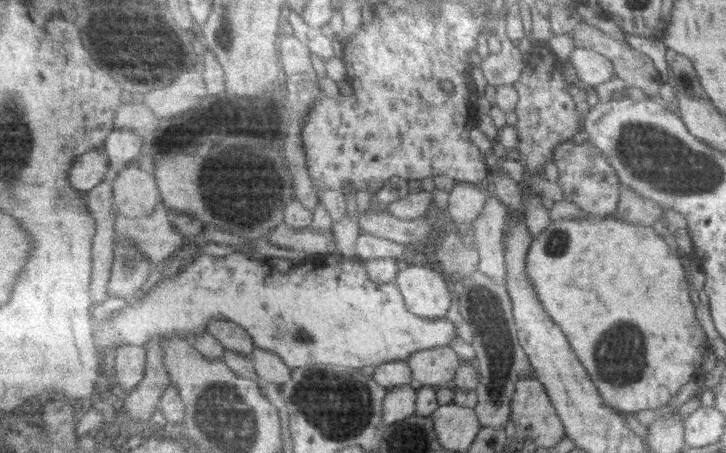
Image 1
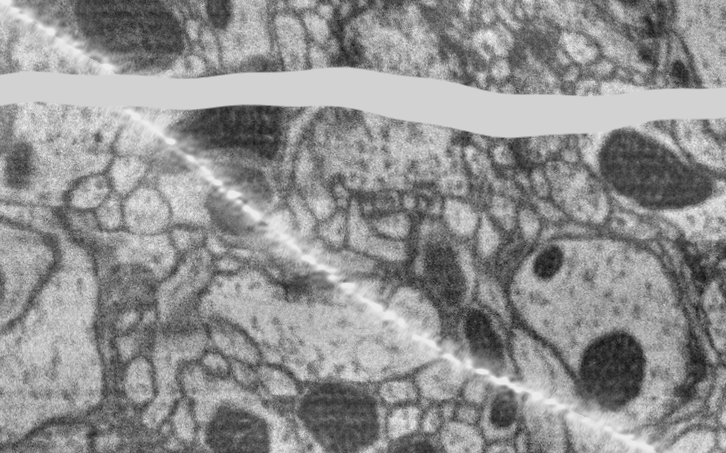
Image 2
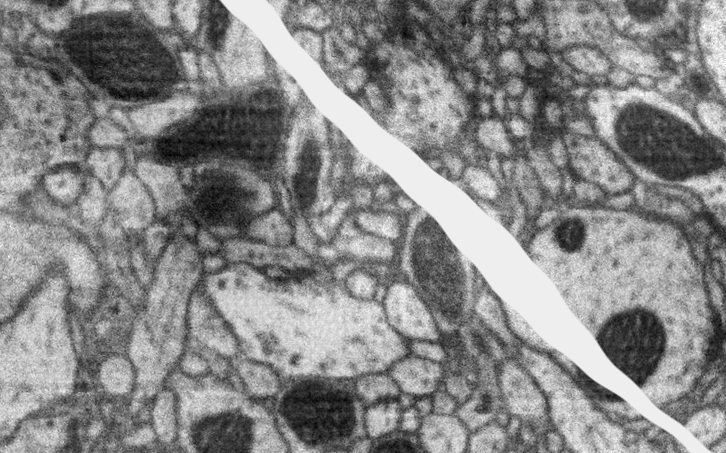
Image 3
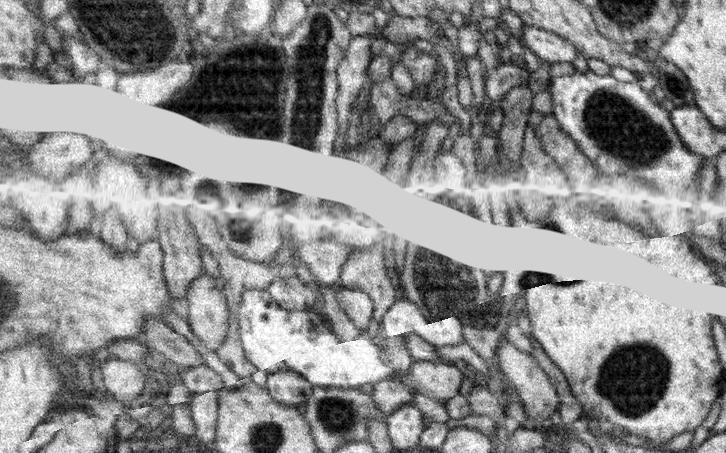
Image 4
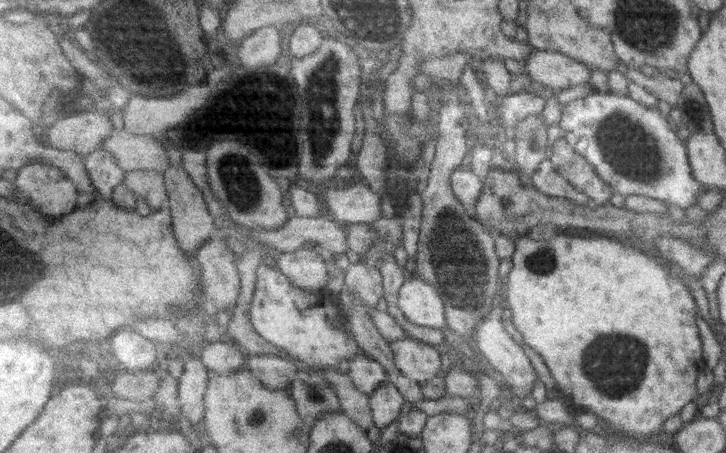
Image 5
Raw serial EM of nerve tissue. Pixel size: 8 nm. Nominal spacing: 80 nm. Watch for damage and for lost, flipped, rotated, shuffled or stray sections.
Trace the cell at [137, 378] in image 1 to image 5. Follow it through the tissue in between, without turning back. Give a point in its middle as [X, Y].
[136, 352]

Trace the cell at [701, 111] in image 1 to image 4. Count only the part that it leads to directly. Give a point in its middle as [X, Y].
[698, 135]

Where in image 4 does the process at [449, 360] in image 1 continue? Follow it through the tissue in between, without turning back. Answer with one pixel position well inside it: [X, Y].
[439, 380]

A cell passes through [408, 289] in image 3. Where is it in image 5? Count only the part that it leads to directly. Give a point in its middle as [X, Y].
[420, 301]

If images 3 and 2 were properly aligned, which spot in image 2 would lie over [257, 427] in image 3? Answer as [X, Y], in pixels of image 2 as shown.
[278, 429]

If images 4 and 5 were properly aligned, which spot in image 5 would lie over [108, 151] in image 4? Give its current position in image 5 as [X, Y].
[137, 126]

